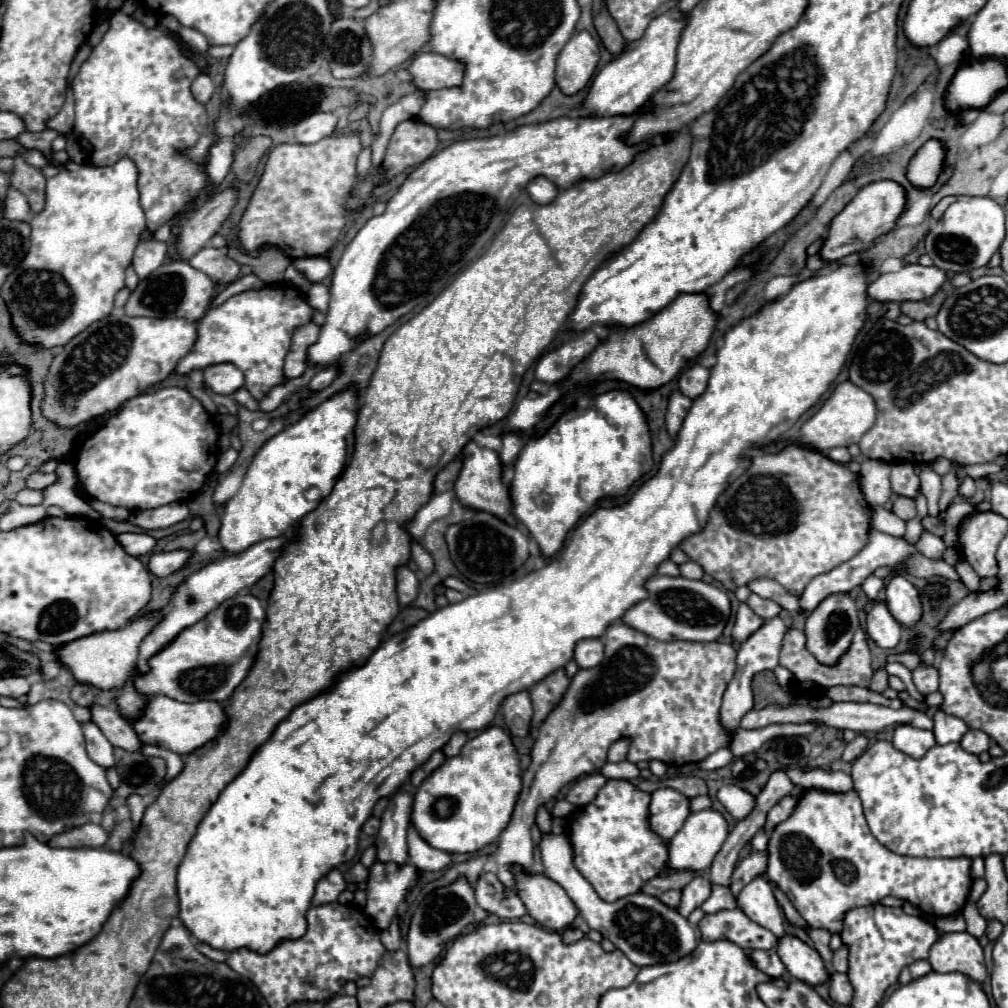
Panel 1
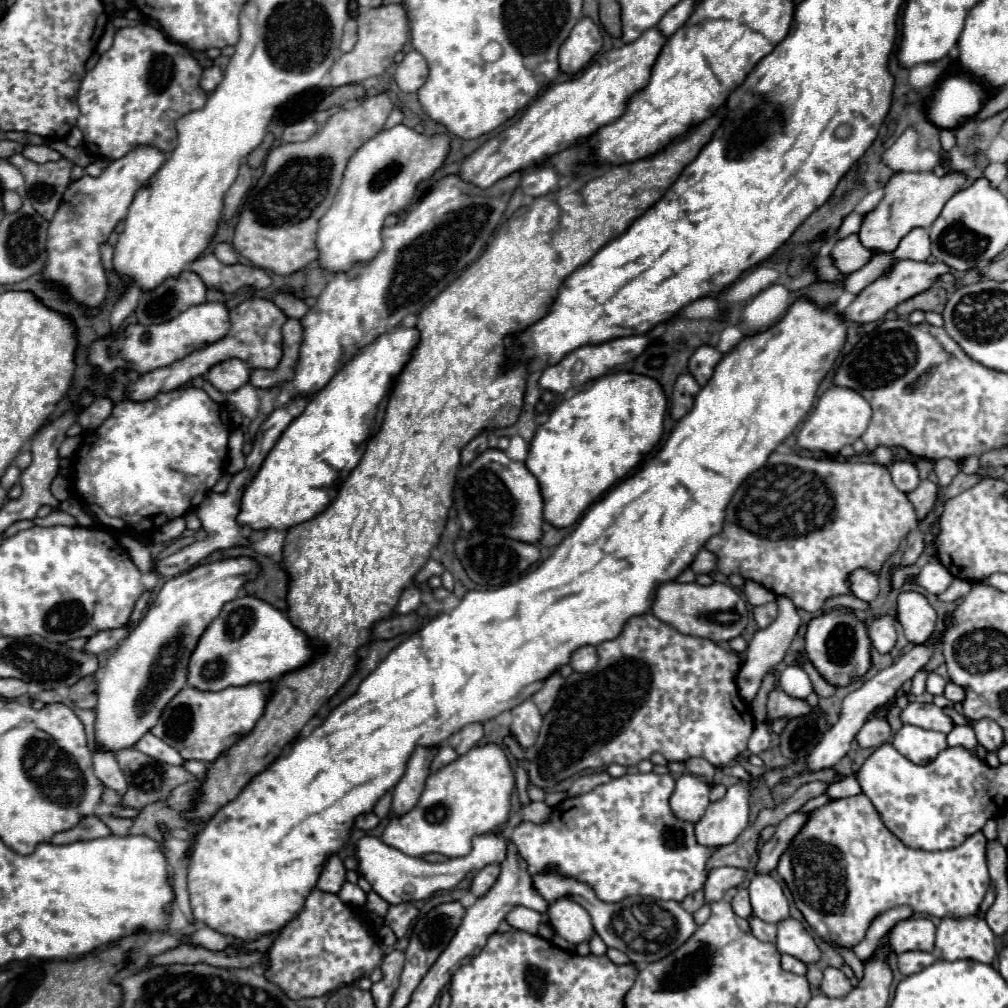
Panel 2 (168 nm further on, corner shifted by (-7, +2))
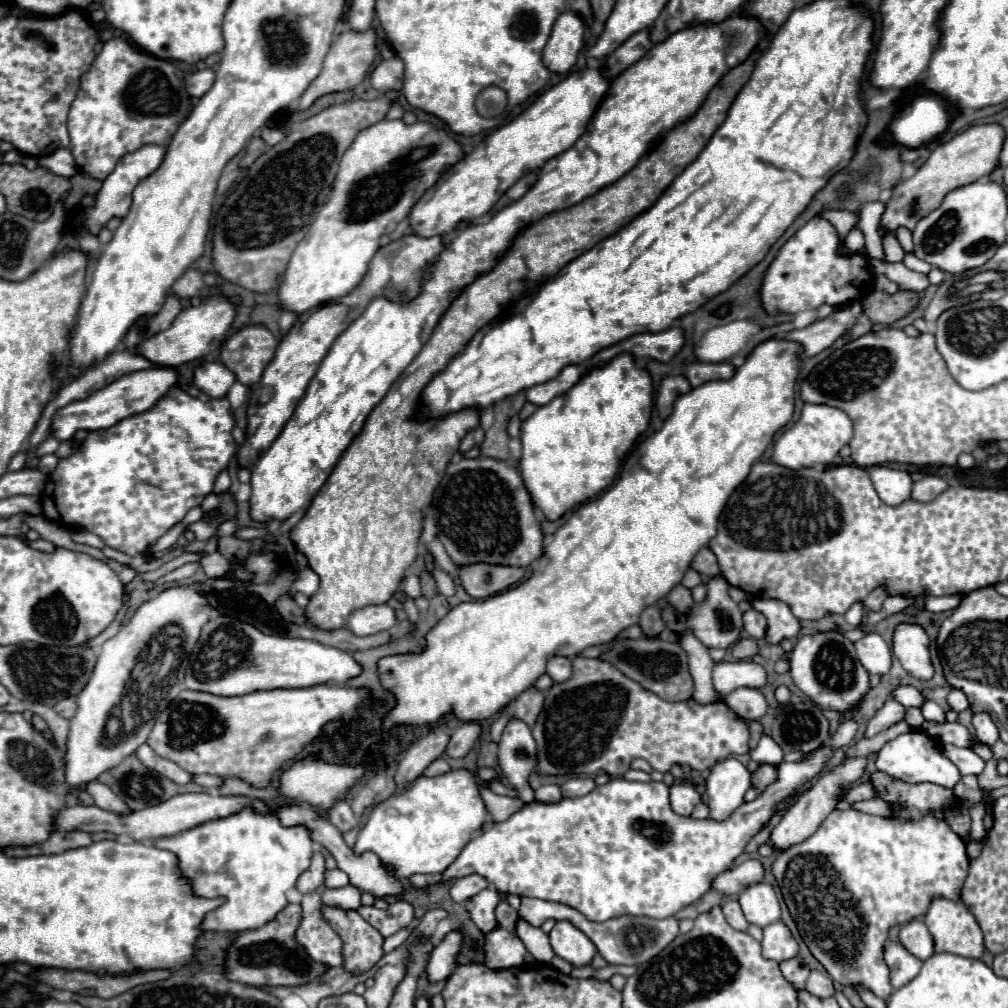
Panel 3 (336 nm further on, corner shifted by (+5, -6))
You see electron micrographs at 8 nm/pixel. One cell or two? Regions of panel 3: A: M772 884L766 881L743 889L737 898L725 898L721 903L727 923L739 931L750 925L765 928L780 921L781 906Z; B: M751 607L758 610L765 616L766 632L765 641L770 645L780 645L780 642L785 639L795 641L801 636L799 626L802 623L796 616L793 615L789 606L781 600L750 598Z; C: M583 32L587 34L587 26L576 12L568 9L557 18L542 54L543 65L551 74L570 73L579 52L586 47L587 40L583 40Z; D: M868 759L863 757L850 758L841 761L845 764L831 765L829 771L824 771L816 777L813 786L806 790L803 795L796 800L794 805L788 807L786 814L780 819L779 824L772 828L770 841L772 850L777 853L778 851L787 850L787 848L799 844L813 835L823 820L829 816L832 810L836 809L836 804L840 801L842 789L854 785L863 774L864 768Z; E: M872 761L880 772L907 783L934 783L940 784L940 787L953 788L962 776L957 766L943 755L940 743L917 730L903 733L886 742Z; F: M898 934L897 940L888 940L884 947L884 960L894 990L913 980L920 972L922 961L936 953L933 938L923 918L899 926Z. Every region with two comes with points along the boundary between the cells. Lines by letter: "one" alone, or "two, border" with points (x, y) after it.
A: two, border (737, 898), (742, 914), (749, 925)
B: one
C: one
D: one
E: one
F: two, border (897, 939), (905, 948), (922, 960)

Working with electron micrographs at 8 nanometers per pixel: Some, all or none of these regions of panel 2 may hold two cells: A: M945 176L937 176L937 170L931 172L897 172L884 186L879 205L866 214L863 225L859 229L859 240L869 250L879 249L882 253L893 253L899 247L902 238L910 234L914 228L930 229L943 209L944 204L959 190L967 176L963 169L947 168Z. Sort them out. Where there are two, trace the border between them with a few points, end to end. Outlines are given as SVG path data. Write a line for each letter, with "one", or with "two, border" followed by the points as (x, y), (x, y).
A: one

